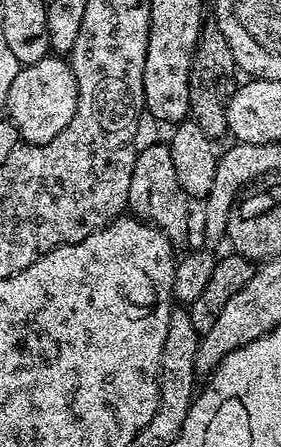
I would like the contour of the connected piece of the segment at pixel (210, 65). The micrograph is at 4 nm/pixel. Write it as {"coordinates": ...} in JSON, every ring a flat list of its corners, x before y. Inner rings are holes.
{"coordinates":[[206,23,189,66,189,116,203,126,203,134,218,138,228,133,227,108,239,87,237,76,239,69,223,34,216,23]]}

